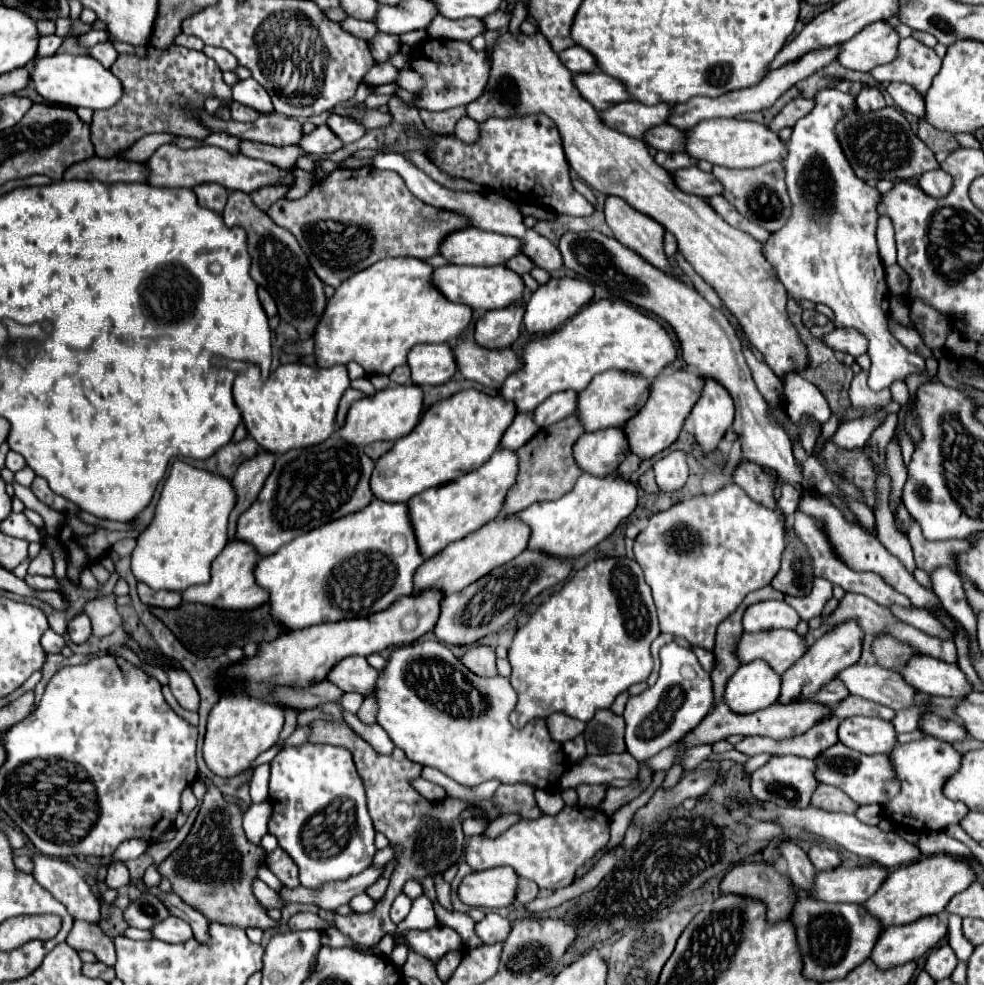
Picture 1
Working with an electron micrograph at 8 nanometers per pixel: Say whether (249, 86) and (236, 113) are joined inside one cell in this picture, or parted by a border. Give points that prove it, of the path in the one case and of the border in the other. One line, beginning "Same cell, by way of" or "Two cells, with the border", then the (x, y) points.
Two cells, with the border (232, 101), (237, 101), (241, 104), (246, 104), (247, 106), (250, 106), (251, 108), (258, 110), (262, 115)

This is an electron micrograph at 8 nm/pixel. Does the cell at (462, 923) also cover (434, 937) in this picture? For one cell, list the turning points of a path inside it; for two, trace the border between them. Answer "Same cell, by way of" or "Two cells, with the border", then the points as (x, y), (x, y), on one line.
Two cells, with the border (438, 925), (448, 926), (449, 928), (453, 928), (453, 930), (456, 930), (461, 935), (461, 938), (464, 938), (466, 949)

